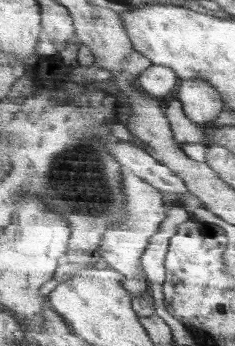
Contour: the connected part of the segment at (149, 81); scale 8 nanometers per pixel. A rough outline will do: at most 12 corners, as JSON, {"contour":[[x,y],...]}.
{"contour":[[152,64],[137,86],[166,101],[177,91],[178,75],[170,67]]}

